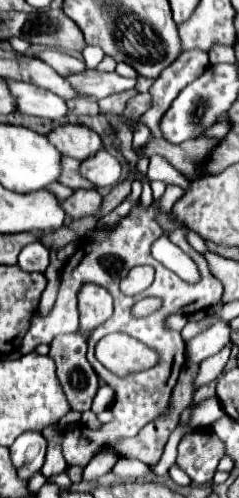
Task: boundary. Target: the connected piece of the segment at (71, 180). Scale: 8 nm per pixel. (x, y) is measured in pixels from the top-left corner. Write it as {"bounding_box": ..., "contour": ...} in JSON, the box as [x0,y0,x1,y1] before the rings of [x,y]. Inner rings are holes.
{"bounding_box":[59,156,95,190],"contour":[[[61,156],[61,176],[59,182],[77,190],[77,188],[95,188],[91,184],[87,184],[81,176],[79,176],[79,162],[75,158],[69,156]]]}

